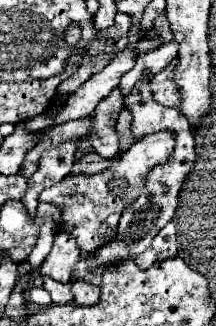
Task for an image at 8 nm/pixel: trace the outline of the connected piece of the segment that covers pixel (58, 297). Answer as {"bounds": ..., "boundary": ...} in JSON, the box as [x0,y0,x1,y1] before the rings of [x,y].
{"bounds":[32,275,72,303],"boundary":[[[36,275],[32,285],[46,289],[52,295],[54,303],[70,303],[72,301],[72,293],[70,293],[68,283],[56,283],[54,279],[48,279],[46,275]]]}

